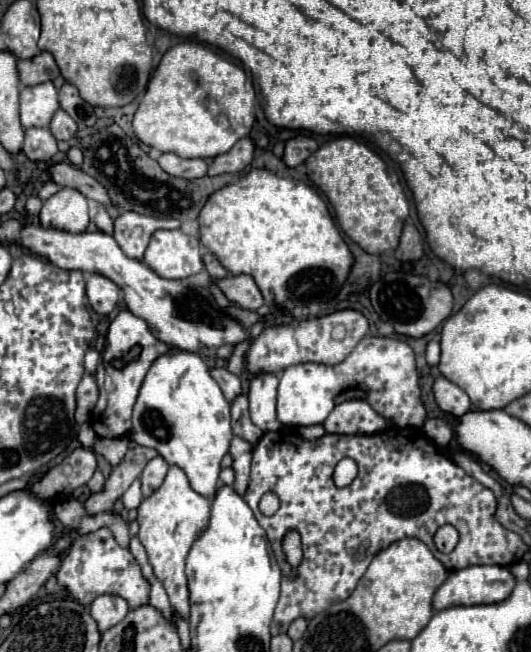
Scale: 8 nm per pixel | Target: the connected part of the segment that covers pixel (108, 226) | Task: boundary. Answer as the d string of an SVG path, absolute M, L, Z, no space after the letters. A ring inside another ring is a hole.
M100 206L100 212L98 212L98 216L96 216L94 222L96 222L96 226L98 226L104 234L108 234L108 236L114 234L114 222L112 222L112 218L110 218L110 214L106 212L104 206Z

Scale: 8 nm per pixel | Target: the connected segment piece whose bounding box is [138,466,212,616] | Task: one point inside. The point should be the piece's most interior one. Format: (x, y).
(174, 516)

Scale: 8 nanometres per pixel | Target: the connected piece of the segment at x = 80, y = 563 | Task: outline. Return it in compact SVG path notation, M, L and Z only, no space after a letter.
M100 528L76 540L66 556L66 562L62 562L58 570L58 582L64 584L70 596L80 604L90 604L100 594L118 594L128 600L130 608L136 608L136 602L148 602L150 594L150 584L142 578L134 556L130 550L116 544L108 528Z

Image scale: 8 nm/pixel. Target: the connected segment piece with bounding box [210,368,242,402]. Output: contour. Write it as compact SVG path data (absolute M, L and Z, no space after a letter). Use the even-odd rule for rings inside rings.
M210 368L210 376L220 384L226 400L234 400L234 396L238 396L242 392L242 386L240 386L240 378L232 372L228 372L226 368Z

